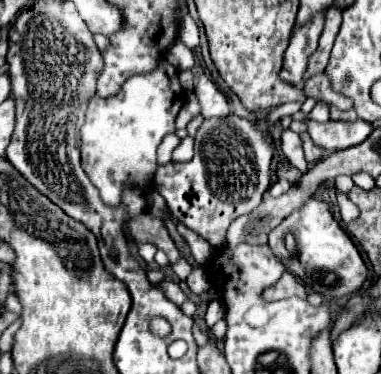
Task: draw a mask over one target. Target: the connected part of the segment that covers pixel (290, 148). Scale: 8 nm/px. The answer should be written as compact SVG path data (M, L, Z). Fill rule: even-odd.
M290 128L282 130L282 136L280 136L280 148L284 152L284 156L288 158L288 162L298 168L300 172L308 172L308 162L304 158L304 150L302 150L302 140L296 132L292 132Z

